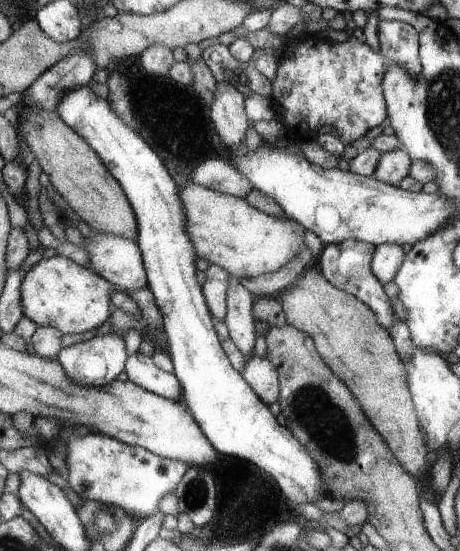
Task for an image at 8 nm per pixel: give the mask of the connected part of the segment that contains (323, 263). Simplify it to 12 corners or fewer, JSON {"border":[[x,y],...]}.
{"border":[[324,245],[322,275],[375,311],[389,330],[399,320],[373,273],[374,245]]}

